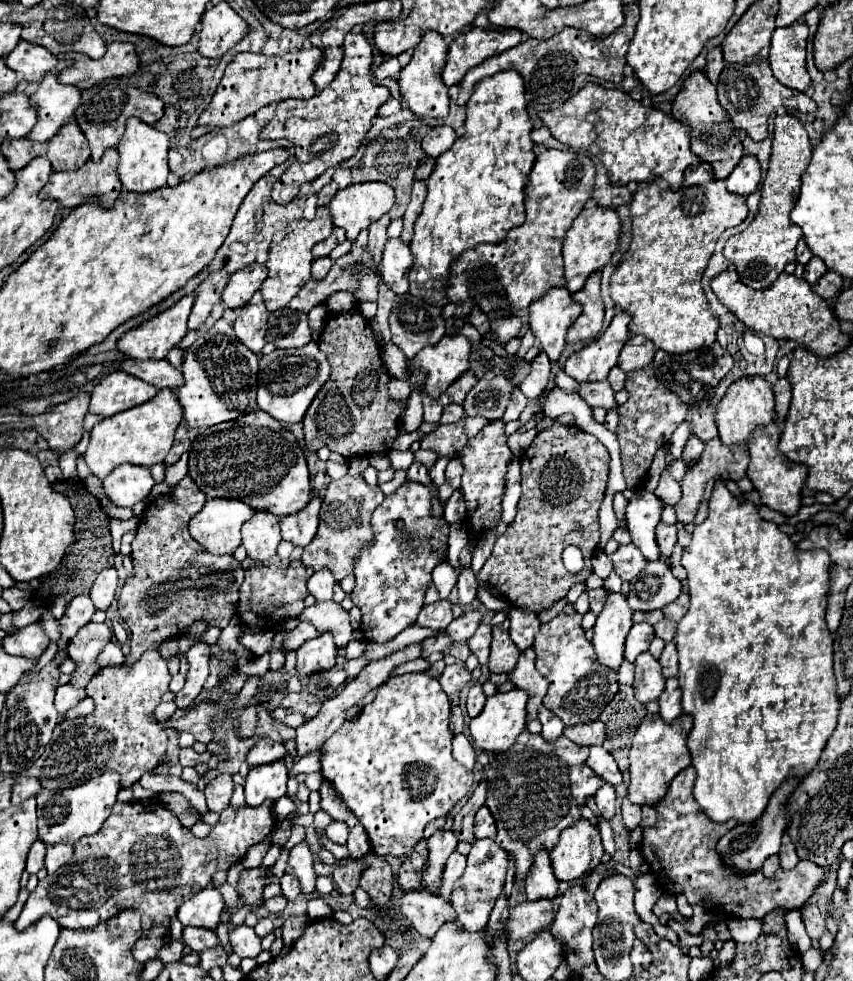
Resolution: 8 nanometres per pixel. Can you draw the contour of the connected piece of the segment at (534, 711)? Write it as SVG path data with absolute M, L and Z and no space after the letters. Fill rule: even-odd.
M526 648L520 658L518 658L518 664L516 668L512 670L510 674L510 682L528 692L528 720L536 718L538 716L538 710L542 706L542 698L546 696L546 690L548 690L548 682L546 678L534 668L534 650L532 648Z

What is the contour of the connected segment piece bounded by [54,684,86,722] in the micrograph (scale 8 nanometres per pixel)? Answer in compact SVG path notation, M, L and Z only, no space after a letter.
M70 684L58 686L58 690L56 690L56 700L54 700L54 706L56 706L58 714L60 714L58 720L62 722L62 720L64 720L64 714L66 714L72 706L76 706L84 696L86 696L86 690L76 690L76 688L72 688Z

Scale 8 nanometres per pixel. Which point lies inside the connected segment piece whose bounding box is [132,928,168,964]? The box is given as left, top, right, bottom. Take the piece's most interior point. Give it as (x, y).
(146, 949)

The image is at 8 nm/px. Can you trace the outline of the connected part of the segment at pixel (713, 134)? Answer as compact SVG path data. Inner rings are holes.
M692 72L684 80L682 90L678 92L678 96L672 102L672 116L678 122L684 122L692 128L692 132L690 132L692 152L696 156L700 156L704 162L710 162L714 176L718 180L724 180L742 158L742 142L730 122L728 114L716 100L716 86L706 78L704 72Z

